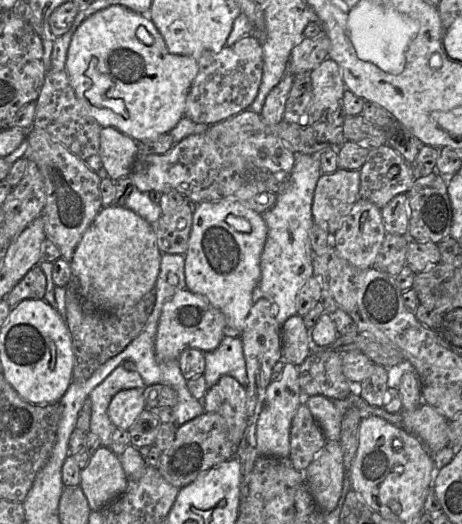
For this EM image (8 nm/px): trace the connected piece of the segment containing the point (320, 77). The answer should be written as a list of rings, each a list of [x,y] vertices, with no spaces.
[[[331,58],[324,60],[310,73],[317,107],[325,113],[342,100],[346,90],[341,69]]]

